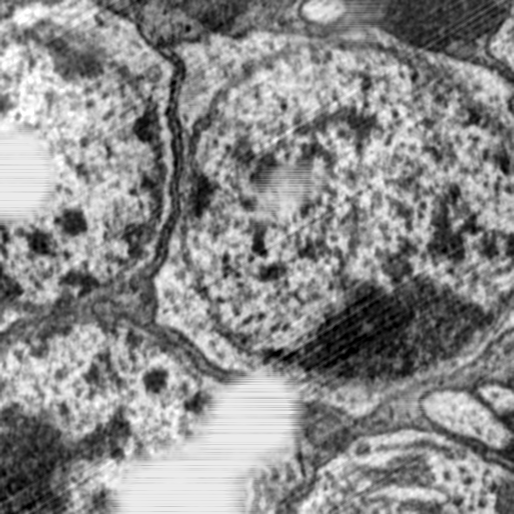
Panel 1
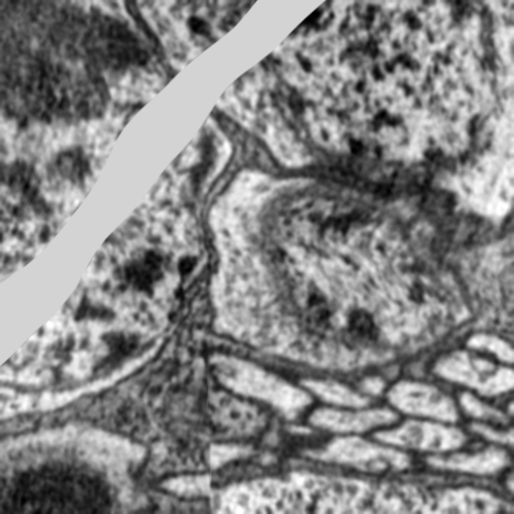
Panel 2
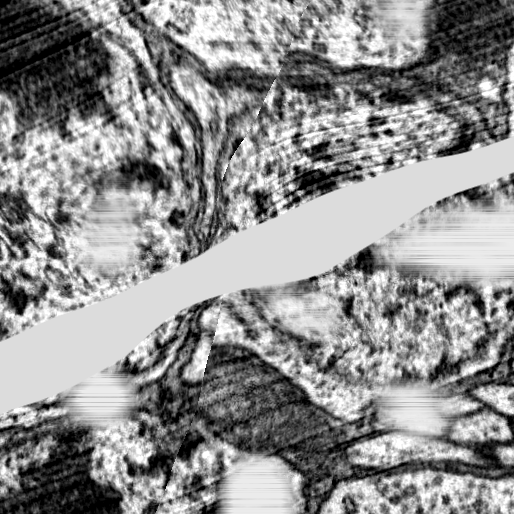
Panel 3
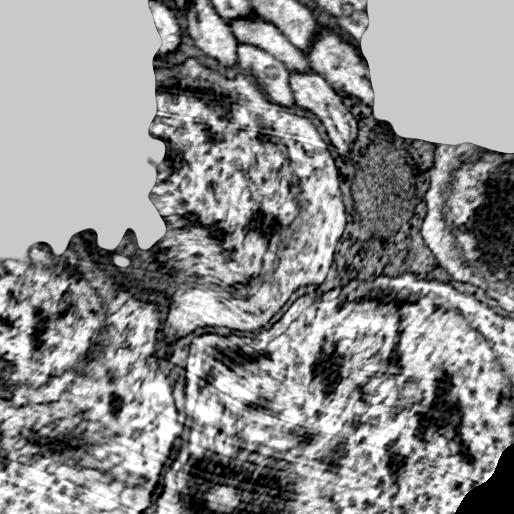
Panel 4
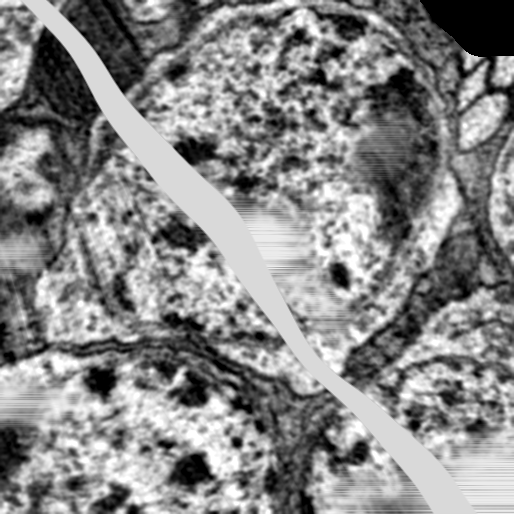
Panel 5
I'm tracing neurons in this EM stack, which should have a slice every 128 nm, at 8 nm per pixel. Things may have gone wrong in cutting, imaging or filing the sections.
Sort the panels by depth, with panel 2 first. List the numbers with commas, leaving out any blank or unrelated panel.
2, 4, 3, 5, 1

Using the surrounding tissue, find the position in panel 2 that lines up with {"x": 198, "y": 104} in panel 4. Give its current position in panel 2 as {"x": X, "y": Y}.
{"x": 404, "y": 343}

